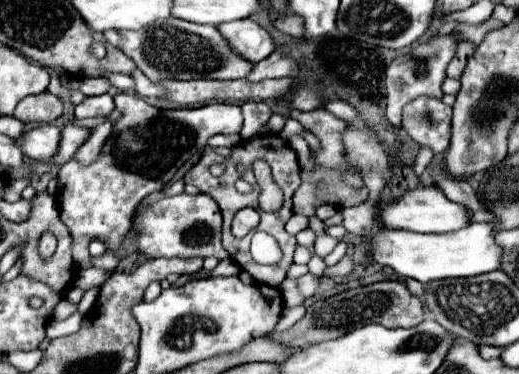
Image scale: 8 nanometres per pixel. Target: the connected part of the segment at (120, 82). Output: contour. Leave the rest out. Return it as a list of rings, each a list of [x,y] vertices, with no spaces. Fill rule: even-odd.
[[[108,72],[104,78],[106,78],[106,80],[110,80],[110,84],[112,84],[112,86],[116,86],[118,90],[122,90],[122,92],[130,92],[130,90],[134,90],[134,80],[132,80],[132,76]]]

